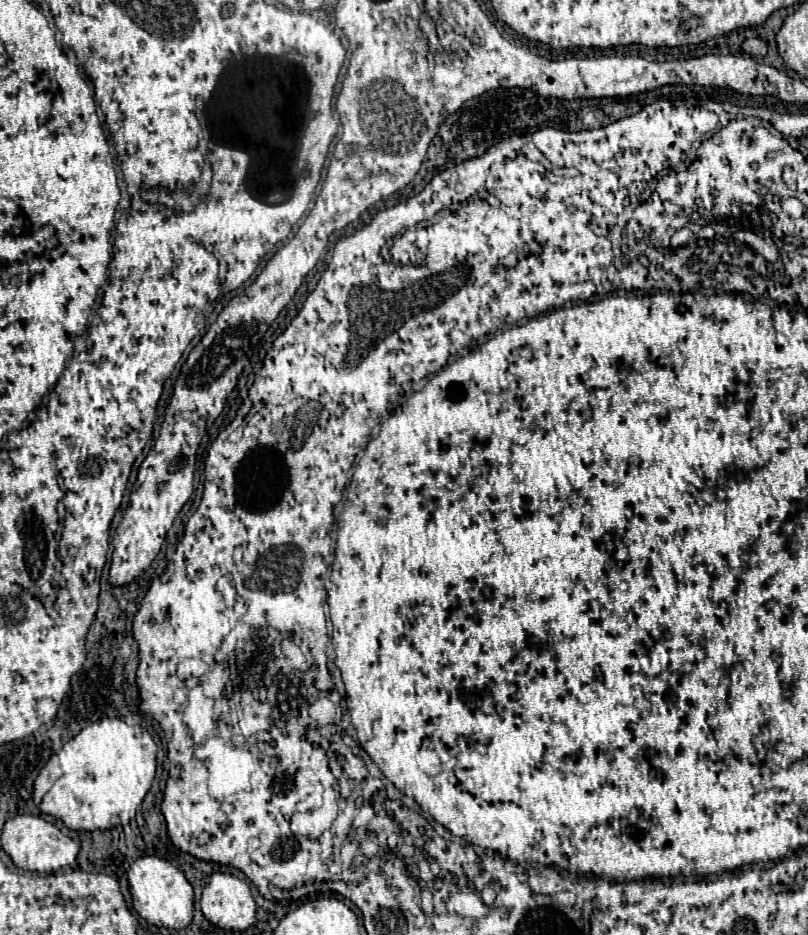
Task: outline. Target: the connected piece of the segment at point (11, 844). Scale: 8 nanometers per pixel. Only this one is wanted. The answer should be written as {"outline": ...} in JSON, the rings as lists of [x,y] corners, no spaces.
{"outline":[[[15,816],[9,818],[3,826],[1,834],[1,848],[11,856],[17,868],[23,870],[43,870],[43,872],[55,872],[67,866],[73,866],[79,856],[79,842],[65,836],[55,824],[39,818],[39,816]]]}

